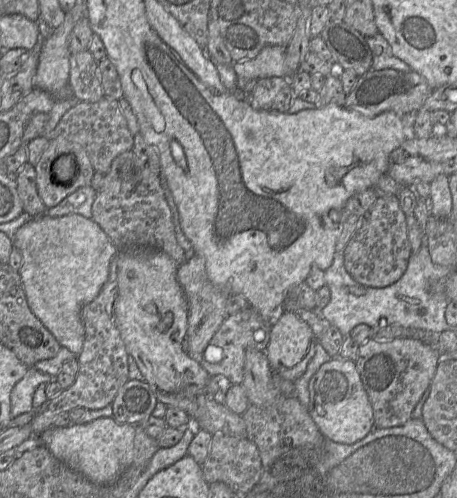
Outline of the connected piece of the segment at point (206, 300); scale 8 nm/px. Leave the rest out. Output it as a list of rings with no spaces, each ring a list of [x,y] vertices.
[[[196,253],[178,266],[176,276],[188,302],[188,325],[182,347],[191,358],[200,363],[205,348],[227,317],[226,303],[232,294],[211,283],[206,272],[205,260]]]

